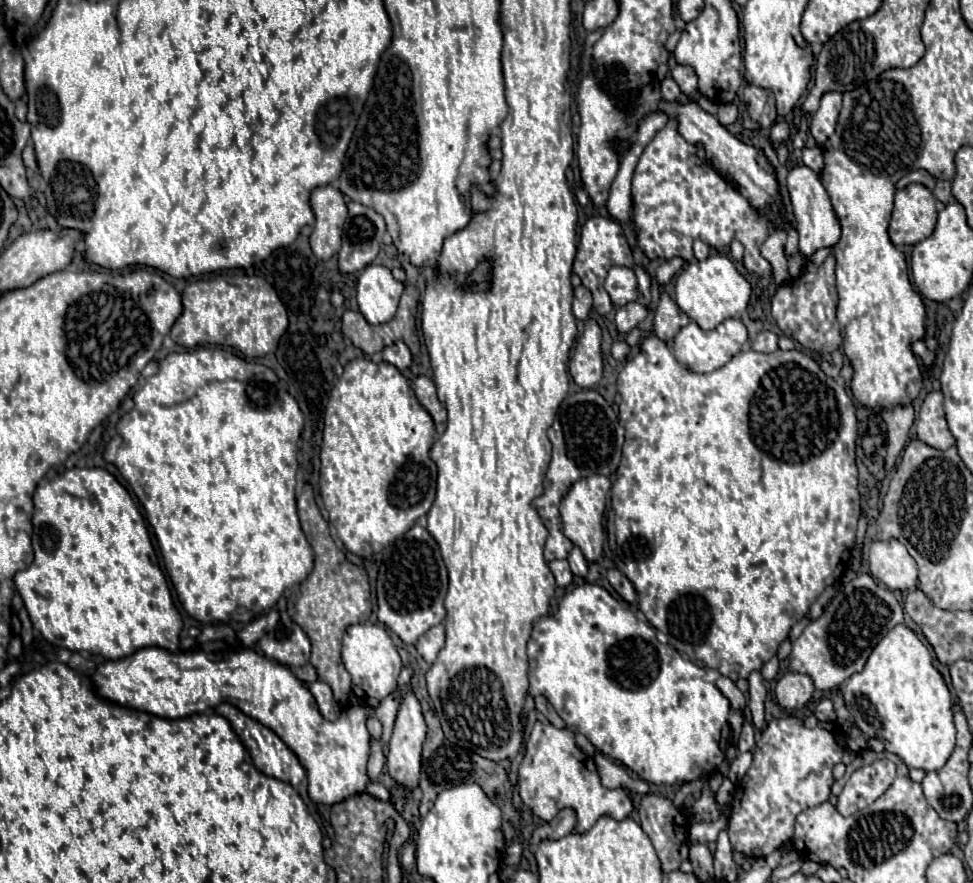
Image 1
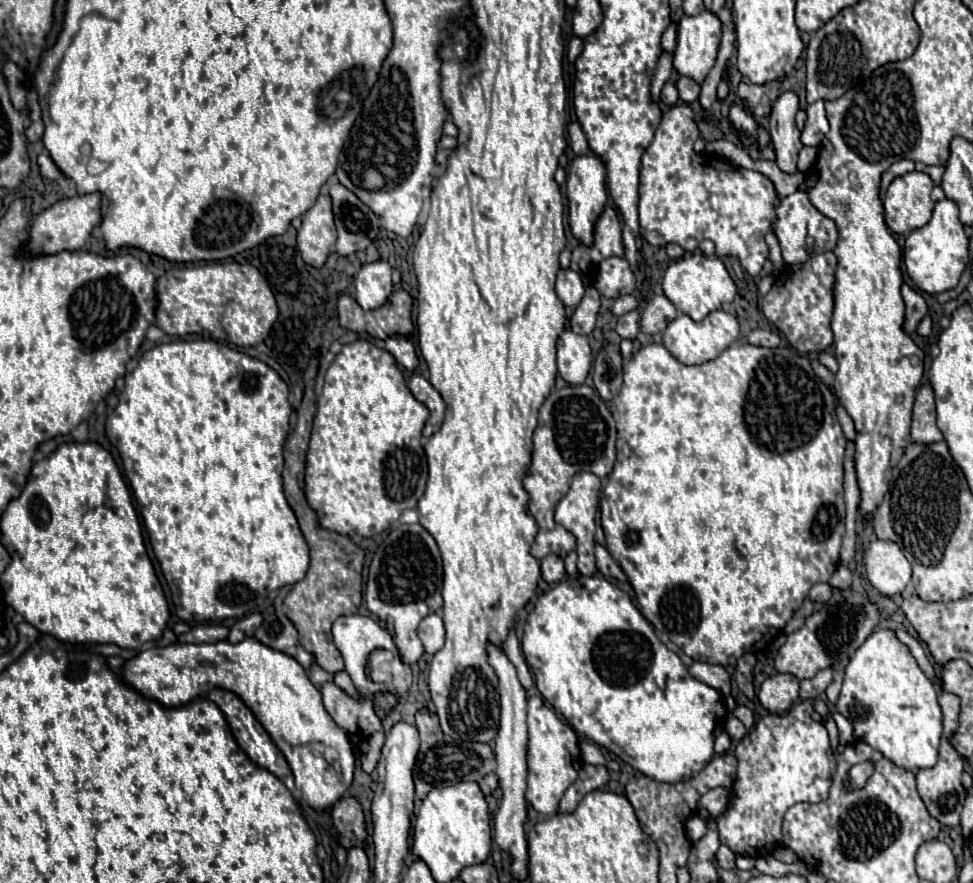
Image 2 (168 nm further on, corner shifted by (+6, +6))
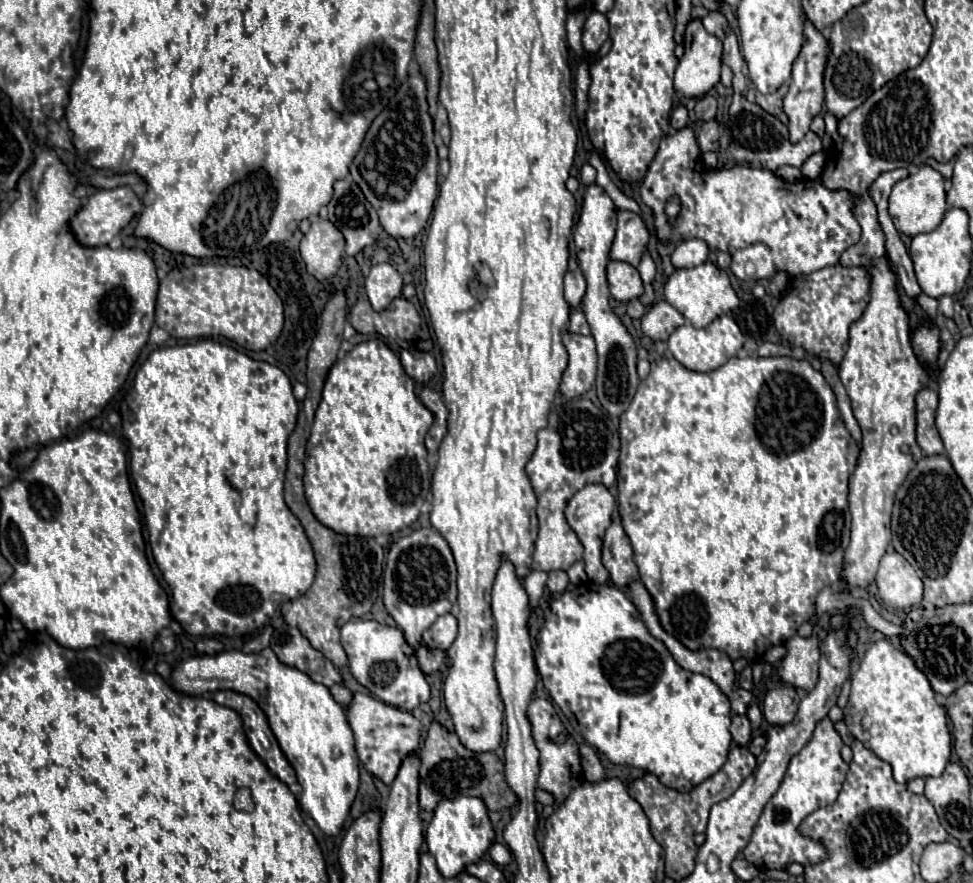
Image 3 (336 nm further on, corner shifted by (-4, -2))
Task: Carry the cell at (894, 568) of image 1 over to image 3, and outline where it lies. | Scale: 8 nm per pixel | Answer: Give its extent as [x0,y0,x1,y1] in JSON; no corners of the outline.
[875,548,923,610]

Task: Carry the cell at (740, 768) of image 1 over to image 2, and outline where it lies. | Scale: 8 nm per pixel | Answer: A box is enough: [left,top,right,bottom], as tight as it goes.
[727,705,755,729]

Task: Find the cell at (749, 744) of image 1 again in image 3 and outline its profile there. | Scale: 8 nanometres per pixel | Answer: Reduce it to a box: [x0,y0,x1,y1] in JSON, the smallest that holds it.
[731,716,751,746]

